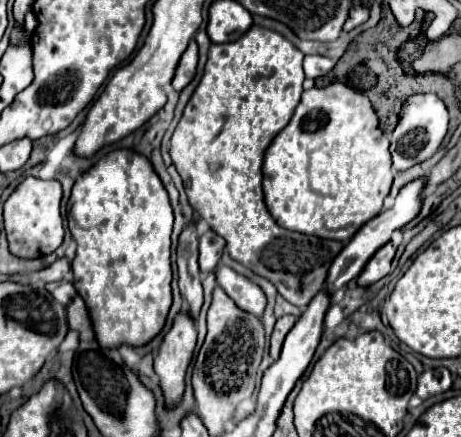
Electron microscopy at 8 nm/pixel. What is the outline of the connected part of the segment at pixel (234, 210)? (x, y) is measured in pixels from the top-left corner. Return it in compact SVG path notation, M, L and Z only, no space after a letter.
M253 26L237 42L225 46L211 44L205 74L185 106L183 118L171 136L171 158L185 182L185 192L197 216L201 216L219 236L227 242L229 256L251 268L255 274L273 282L277 292L295 306L307 306L311 298L323 288L329 266L341 252L343 244L337 240L323 240L323 262L321 262L321 238L289 232L281 228L269 214L263 202L263 158L273 138L291 120L297 102L303 94L303 54L281 34Z

